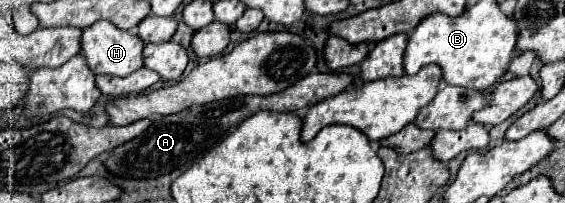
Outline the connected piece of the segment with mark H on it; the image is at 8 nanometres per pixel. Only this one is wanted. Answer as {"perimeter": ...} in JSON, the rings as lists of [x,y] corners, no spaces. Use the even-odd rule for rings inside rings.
{"perimeter":[[[98,20],[92,26],[88,26],[82,34],[82,54],[88,60],[88,66],[94,74],[110,74],[110,76],[128,76],[134,70],[144,66],[142,58],[144,42],[136,32],[120,30],[108,20]]]}

